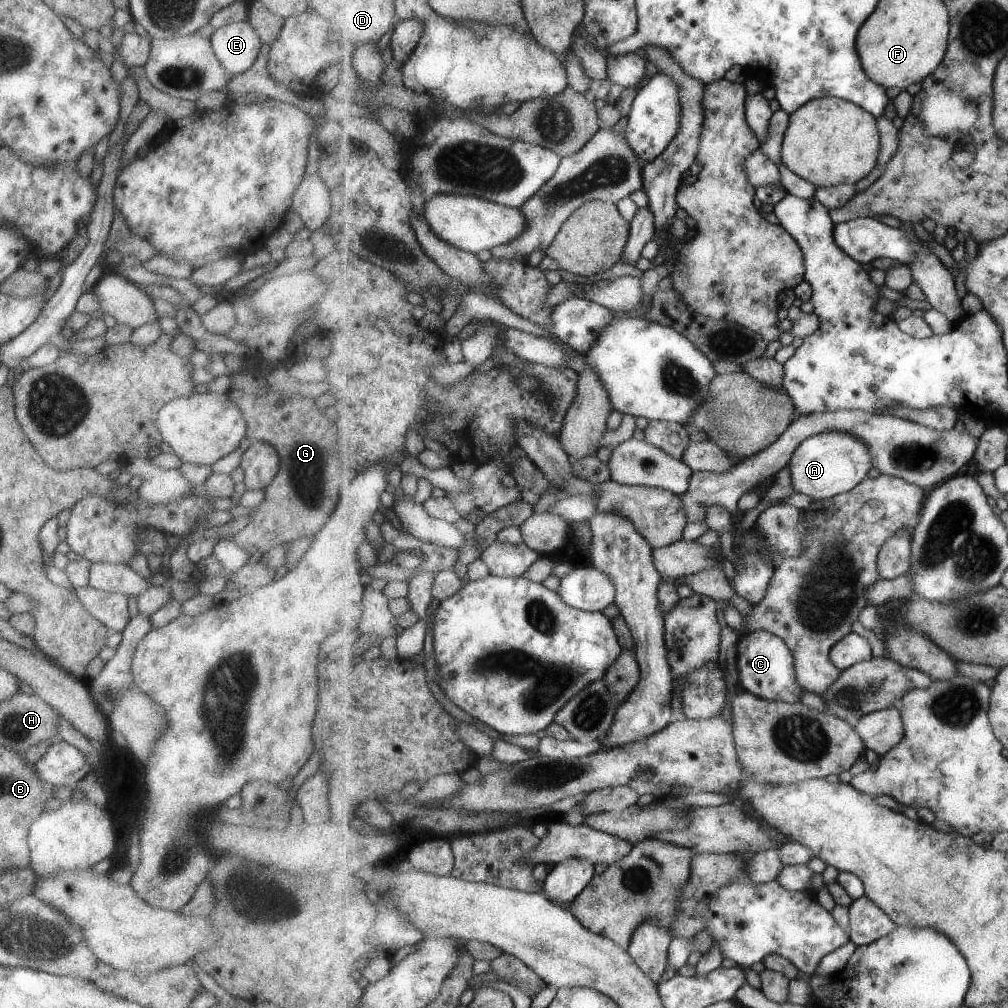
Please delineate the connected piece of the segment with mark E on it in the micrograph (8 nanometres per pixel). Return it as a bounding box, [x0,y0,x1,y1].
[209,20,262,76]

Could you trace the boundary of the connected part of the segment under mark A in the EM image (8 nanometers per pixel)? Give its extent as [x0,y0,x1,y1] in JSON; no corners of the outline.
[789,431,874,499]

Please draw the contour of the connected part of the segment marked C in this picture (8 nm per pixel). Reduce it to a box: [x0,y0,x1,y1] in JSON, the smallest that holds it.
[737,631,804,703]

